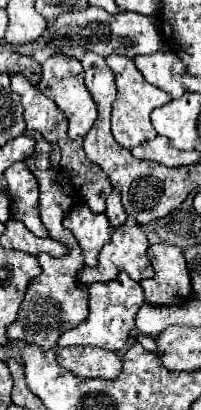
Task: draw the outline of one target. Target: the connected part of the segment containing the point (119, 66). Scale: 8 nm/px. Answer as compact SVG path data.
M112 54L112 56L106 58L106 62L116 74L116 88L118 88L118 94L116 94L116 100L114 100L114 110L112 110L112 134L114 134L114 138L116 138L116 142L120 146L130 150L130 148L138 146L140 142L152 140L156 136L156 130L150 124L150 112L154 108L160 108L160 106L168 104L172 98L164 90L148 84L138 74L132 58L124 58L124 56Z

